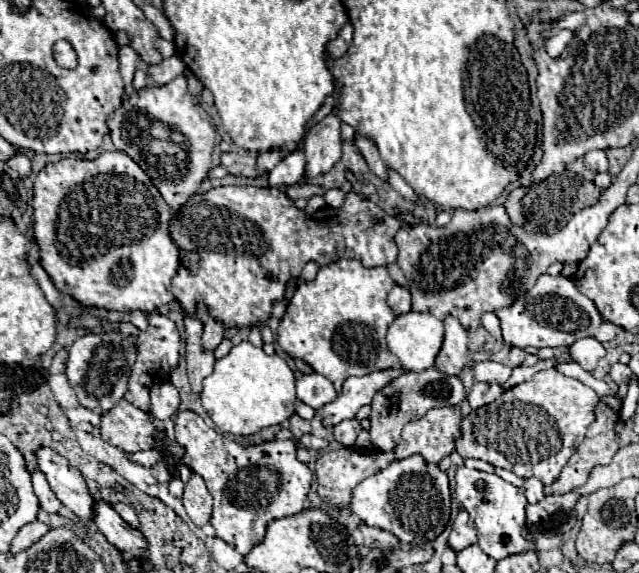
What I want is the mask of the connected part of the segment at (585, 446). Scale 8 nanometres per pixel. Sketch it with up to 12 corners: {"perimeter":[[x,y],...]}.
{"perimeter":[[601,397],[595,423],[545,495],[565,495],[607,465],[623,431],[619,397]]}

